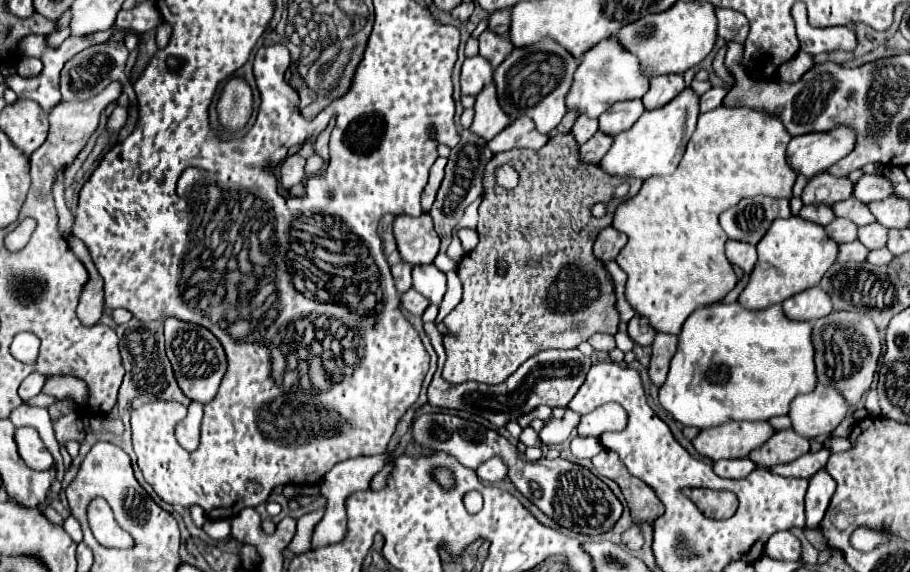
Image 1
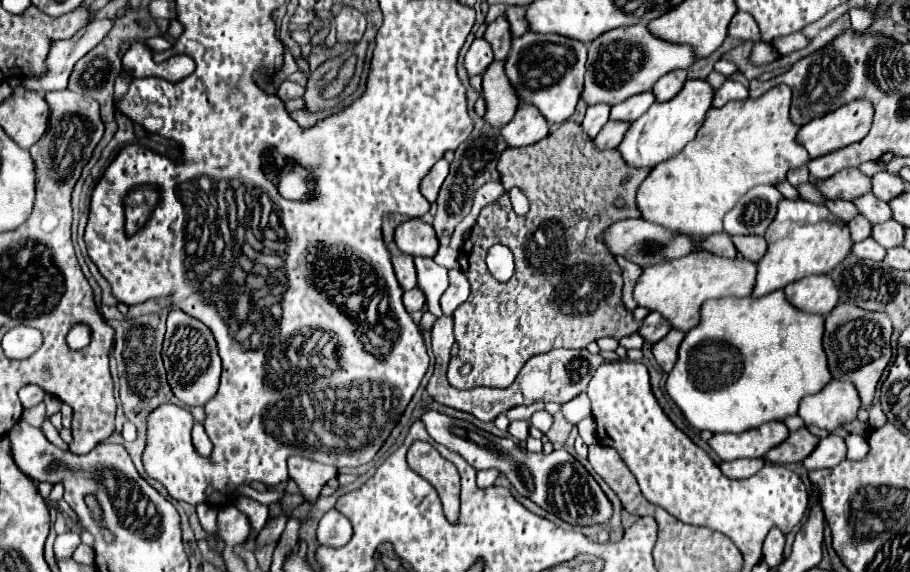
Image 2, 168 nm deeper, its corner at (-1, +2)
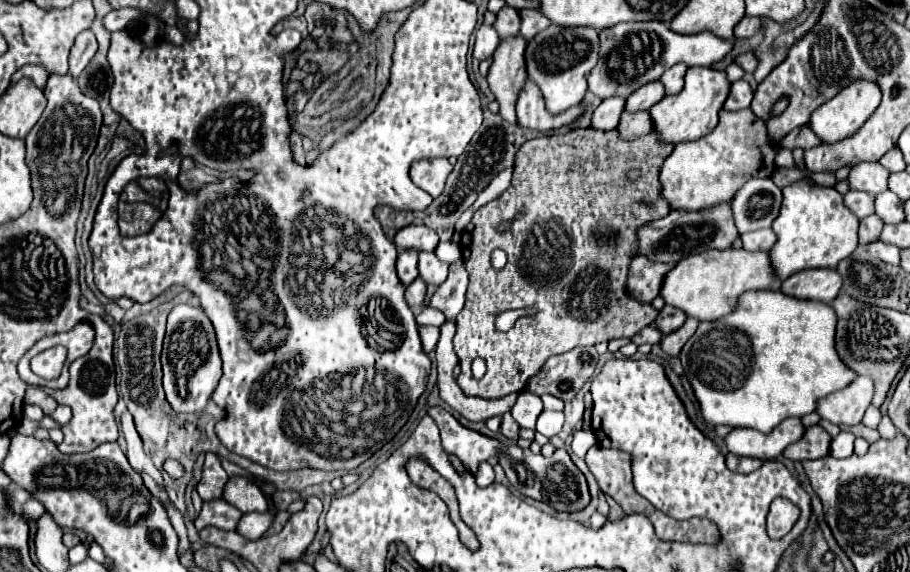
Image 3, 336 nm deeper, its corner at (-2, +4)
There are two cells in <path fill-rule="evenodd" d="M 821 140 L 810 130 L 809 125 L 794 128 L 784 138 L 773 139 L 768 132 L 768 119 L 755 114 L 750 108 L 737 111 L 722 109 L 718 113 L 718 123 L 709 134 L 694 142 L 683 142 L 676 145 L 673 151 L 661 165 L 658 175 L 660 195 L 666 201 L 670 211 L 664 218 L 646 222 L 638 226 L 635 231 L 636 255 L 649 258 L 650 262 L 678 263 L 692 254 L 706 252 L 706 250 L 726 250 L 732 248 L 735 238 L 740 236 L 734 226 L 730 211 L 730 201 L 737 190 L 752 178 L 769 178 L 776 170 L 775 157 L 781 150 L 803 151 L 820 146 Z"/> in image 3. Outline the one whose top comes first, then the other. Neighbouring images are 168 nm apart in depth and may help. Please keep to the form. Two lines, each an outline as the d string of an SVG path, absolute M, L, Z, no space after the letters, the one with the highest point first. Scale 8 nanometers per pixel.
M750 108L737 111L722 109L718 123L709 134L694 142L676 145L661 165L658 175L660 195L670 211L708 210L730 202L737 190L752 178L769 178L776 170L775 157L781 150L803 151L820 146L821 140L809 125L794 128L784 138L773 139L768 132L768 119Z
M730 202L712 206L708 210L669 211L664 218L646 222L635 231L636 255L649 258L650 262L678 263L692 254L706 250L726 250L732 248L735 238L740 236L734 226Z

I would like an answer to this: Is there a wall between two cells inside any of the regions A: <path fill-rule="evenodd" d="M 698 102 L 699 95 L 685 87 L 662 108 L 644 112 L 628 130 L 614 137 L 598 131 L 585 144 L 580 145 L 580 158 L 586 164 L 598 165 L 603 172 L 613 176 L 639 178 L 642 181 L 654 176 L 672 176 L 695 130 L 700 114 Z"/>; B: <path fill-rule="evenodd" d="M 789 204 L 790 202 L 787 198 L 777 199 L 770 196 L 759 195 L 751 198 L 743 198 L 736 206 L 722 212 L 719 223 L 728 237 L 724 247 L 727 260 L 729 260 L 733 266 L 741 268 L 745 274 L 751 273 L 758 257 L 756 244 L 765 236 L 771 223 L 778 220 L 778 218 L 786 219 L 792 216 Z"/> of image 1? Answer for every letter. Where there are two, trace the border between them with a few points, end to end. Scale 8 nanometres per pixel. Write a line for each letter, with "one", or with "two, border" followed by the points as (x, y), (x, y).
A: two, border (613, 137), (611, 145), (599, 160), (598, 165)
B: two, border (728, 239), (737, 239), (755, 245)

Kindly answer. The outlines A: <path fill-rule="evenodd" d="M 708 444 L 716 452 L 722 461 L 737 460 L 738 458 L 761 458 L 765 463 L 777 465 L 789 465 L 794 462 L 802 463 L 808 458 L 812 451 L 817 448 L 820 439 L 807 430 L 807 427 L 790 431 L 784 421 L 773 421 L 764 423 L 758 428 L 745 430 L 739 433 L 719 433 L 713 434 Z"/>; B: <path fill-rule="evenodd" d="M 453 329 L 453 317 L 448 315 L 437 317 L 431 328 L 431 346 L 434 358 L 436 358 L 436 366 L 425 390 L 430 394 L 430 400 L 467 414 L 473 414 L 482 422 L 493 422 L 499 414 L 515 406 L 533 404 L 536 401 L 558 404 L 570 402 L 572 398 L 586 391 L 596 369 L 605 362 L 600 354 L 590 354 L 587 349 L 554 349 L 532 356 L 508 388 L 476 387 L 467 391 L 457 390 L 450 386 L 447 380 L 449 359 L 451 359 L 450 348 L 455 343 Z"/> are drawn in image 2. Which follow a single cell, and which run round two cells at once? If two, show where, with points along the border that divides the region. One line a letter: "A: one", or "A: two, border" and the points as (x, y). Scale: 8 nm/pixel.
A: two, border (790, 431), (776, 445), (763, 458)
B: one

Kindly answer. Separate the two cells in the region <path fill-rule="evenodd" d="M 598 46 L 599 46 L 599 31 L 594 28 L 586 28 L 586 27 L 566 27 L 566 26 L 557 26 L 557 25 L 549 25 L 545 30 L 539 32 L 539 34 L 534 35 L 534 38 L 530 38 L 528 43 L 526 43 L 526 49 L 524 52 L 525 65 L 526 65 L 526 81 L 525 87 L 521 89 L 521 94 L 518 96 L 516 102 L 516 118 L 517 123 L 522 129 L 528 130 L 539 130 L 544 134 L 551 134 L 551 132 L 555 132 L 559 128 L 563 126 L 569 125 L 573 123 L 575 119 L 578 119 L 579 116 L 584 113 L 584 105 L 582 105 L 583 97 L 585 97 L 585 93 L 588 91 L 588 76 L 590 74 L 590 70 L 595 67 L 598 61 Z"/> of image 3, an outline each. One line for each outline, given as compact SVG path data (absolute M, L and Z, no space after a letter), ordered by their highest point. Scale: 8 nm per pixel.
M549 25L526 43L526 78L538 86L545 109L555 115L582 103L588 91L590 70L598 61L599 31L586 27Z
M526 81L525 87L516 102L517 123L522 129L539 130L544 134L551 134L563 126L573 123L584 113L584 105L569 108L561 115L547 112L544 98L540 89L533 82Z

